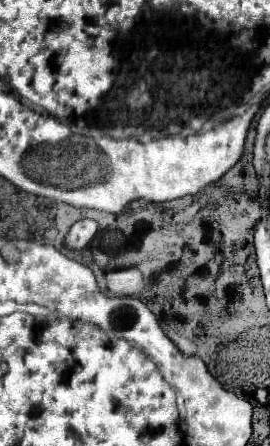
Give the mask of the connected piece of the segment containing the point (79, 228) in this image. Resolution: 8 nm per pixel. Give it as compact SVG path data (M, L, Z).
M80 220L76 222L70 232L66 234L66 246L72 248L72 250L82 250L96 234L98 226L94 220Z

